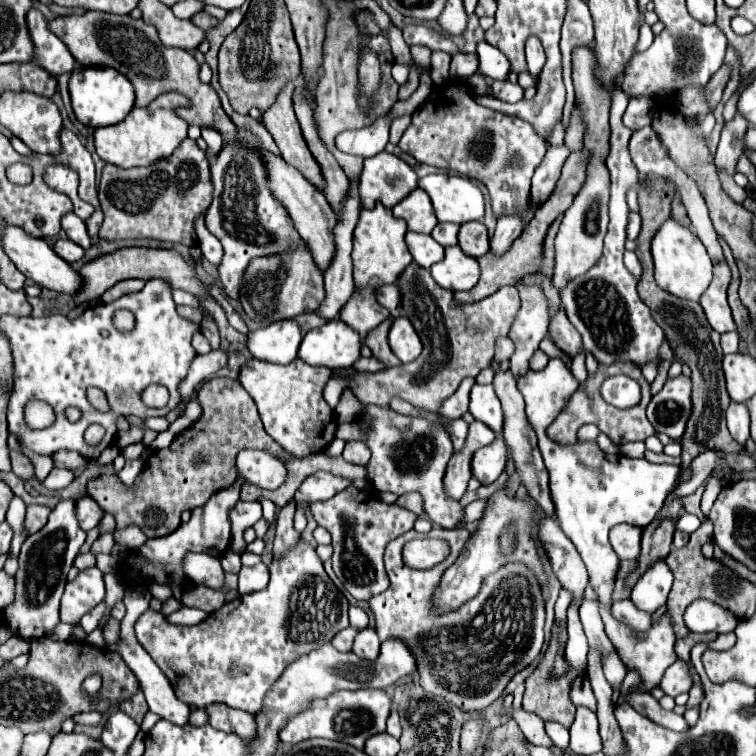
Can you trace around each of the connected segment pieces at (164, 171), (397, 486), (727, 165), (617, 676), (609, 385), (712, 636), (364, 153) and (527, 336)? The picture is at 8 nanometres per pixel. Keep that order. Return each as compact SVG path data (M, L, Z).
M186 138L170 158L158 160L152 166L124 170L106 164L98 184L98 198L104 212L104 224L100 228L100 238L104 240L152 238L196 246L198 236L194 222L212 202L212 182L206 152L198 148L196 140Z
M472 378L462 380L460 388L442 402L436 414L444 422L432 422L420 416L410 418L394 412L388 406L376 406L376 404L374 406L366 404L360 414L362 442L372 450L372 458L366 464L366 480L378 492L392 492L396 496L418 492L424 500L424 514L428 514L428 518L434 524L440 524L442 528L448 530L456 528L456 524L460 522L462 506L456 500L448 500L442 486L442 466L446 466L446 462L454 454L446 422L458 420L468 412L468 394L472 386L474 386Z
M738 114L732 122L726 122L722 136L720 136L716 156L714 156L714 164L716 164L718 172L724 172L728 176L736 174L736 162L744 154L742 136L746 130L748 130L748 122Z
M614 650L602 658L602 668L604 668L604 676L610 682L610 686L618 688L626 676L626 666Z
M612 376L602 384L602 398L616 408L630 408L640 402L640 386L628 376Z
M712 632L712 633L706 633L706 634L688 634L686 638L678 638L676 640L676 654L678 654L678 658L680 660L690 660L690 648L696 644L696 642L710 642L712 640L715 640L717 638L718 634Z
M380 116L372 126L362 130L348 130L336 136L336 146L342 152L350 152L362 158L370 158L384 150L388 144L388 128L390 120L388 116Z
M518 286L518 290L522 308L510 332L510 338L516 344L516 352L510 358L510 372L516 380L530 370L530 358L548 332L548 306L542 290L538 286Z

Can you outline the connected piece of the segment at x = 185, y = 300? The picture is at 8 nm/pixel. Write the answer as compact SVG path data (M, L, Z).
M172 290L172 298L174 298L176 304L186 304L186 306L192 306L192 304L194 304L194 306L198 306L198 308L202 310L202 314L206 314L204 308L200 306L200 302L198 302L192 294L188 294L188 292L184 292L184 290Z

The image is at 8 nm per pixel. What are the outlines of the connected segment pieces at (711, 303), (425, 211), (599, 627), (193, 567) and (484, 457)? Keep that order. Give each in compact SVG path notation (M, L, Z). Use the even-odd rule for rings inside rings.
M724 258L716 260L714 262L714 280L712 280L710 288L704 292L704 296L700 298L700 304L706 312L710 326L720 334L736 330L728 300L726 300L728 284L730 284L730 268Z
M416 188L414 192L410 192L410 196L398 202L392 208L392 212L396 218L404 218L408 224L408 230L412 232L430 234L432 228L438 224L432 202L428 200L428 194L422 188Z
M588 600L580 606L580 620L590 646L600 646L602 654L614 648L604 632L604 622L600 620L600 612L598 612L598 600Z
M188 554L182 560L184 574L196 584L204 584L208 588L220 590L224 586L224 570L220 566L220 558L210 554Z
M496 438L490 446L480 448L472 458L472 476L480 484L492 484L506 466L506 444Z

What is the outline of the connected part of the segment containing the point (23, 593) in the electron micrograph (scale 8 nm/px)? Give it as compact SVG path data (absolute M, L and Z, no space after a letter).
M62 500L50 514L48 518L48 524L36 532L36 534L30 534L24 544L22 544L22 550L20 550L20 558L18 558L18 572L16 572L16 600L12 604L8 604L8 608L2 610L2 622L4 626L10 628L10 632L22 640L40 640L44 636L48 636L58 624L60 624L60 618L58 618L58 608L60 608L60 596L64 592L64 586L66 586L66 576L68 576L68 570L72 568L74 564L74 558L76 554L80 552L80 546L84 544L86 540L86 532L78 526L76 522L76 516L74 516L74 500Z

